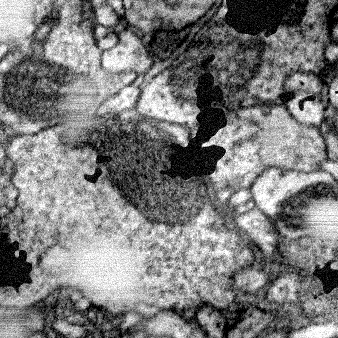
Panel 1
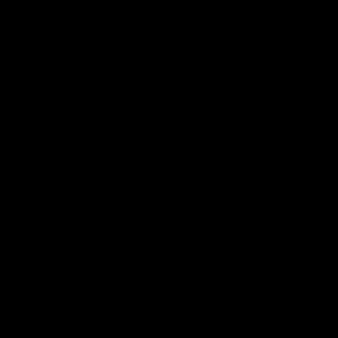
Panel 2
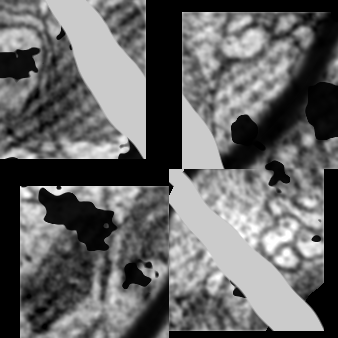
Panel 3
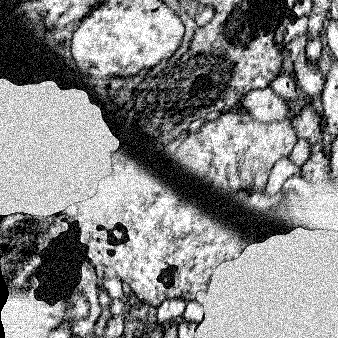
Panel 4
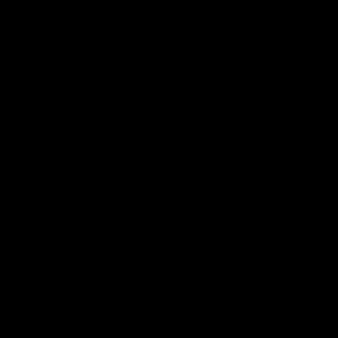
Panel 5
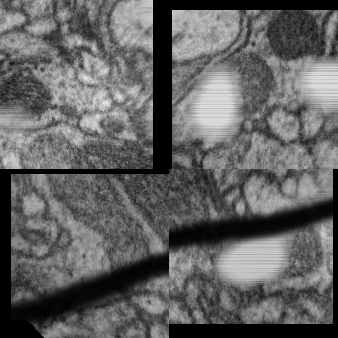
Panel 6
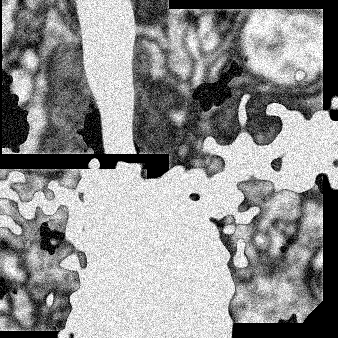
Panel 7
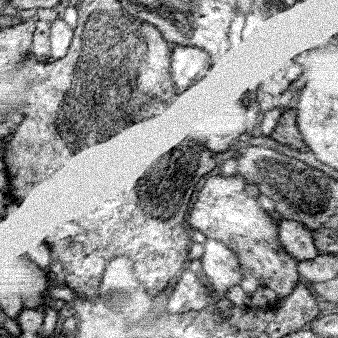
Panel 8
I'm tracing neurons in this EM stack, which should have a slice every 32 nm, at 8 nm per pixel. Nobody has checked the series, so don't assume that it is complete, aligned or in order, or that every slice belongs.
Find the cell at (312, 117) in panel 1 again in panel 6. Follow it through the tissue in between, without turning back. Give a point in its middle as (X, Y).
(285, 126)

